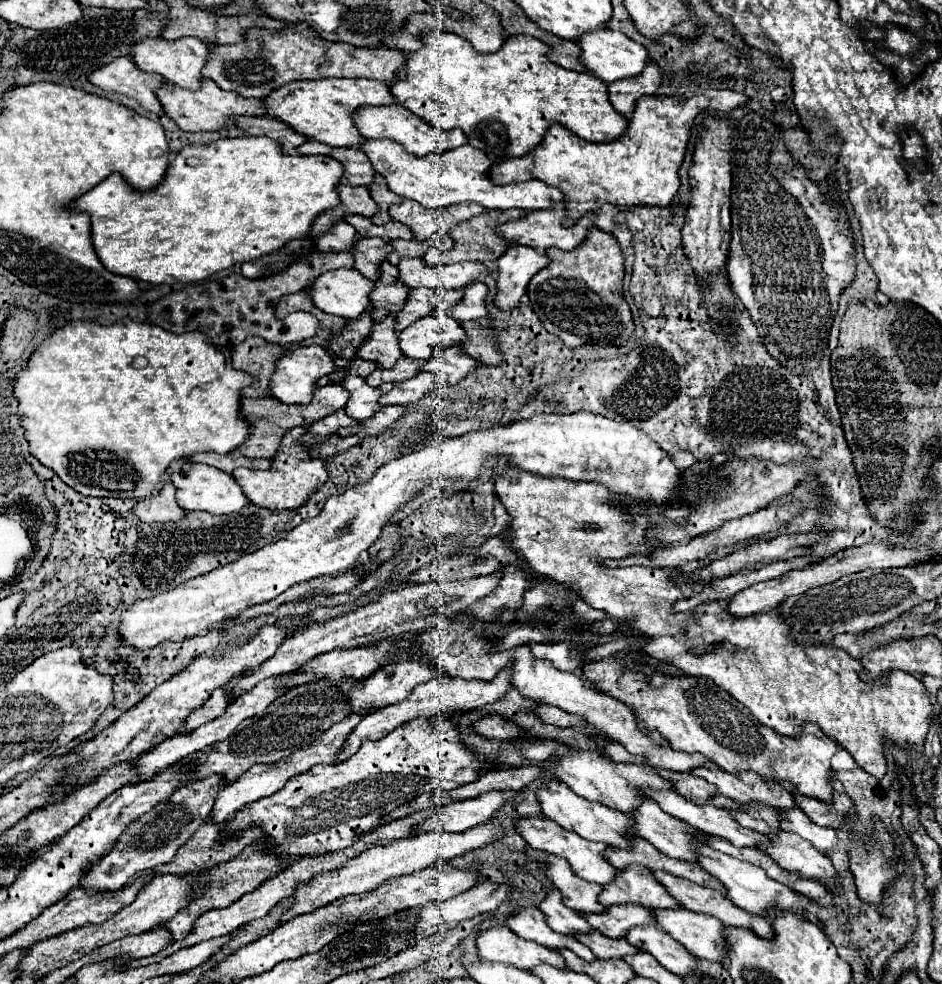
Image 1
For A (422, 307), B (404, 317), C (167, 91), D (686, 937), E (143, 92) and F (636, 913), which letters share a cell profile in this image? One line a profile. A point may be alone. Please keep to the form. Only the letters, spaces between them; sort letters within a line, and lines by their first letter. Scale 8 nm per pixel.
A B
C
D
E
F

